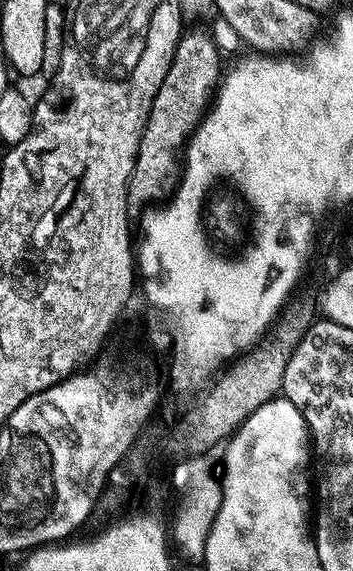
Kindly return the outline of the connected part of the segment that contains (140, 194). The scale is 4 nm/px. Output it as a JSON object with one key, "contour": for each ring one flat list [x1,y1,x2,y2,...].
{"contour":[[204,31,181,34,170,69,152,102,138,145,136,164,128,182,128,198,133,204,156,205,175,192,182,178,182,152,192,132,204,118,221,79,220,51,215,41]]}

